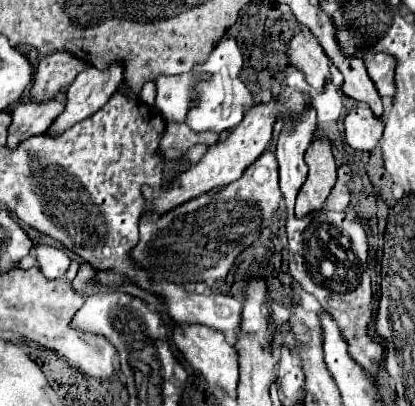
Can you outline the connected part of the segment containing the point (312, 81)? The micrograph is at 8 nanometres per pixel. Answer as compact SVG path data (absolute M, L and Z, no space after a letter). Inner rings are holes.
M303 32L293 34L289 40L287 58L289 58L291 66L295 66L297 70L301 70L305 74L305 82L315 92L323 92L323 86L327 84L327 78L331 74L329 72L331 60L325 56L325 52L315 36L309 36Z

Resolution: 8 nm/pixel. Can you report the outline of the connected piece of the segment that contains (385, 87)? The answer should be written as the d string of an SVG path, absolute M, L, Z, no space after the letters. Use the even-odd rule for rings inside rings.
M375 54L367 62L369 78L373 80L379 96L393 96L393 76L395 76L395 60L389 54Z

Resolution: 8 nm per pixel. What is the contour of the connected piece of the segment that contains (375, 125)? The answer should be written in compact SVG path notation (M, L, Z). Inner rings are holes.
M357 104L345 116L345 142L353 150L373 150L383 134L383 120L375 118L367 104Z

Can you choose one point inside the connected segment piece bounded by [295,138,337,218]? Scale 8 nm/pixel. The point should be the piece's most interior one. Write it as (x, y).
(322, 176)

